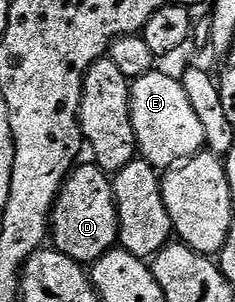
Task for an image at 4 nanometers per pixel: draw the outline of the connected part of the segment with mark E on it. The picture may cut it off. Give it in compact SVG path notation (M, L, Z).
M151 71L142 77L133 78L130 86L130 114L141 160L159 171L165 171L203 152L206 140L204 127L192 103L188 103L188 95L181 80L177 76L169 77L166 73L158 72Z

